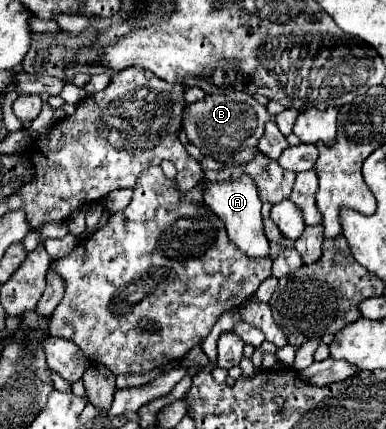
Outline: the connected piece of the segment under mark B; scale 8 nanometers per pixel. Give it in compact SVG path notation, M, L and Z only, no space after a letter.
M230 92L230 94L208 94L202 100L186 106L182 128L188 140L204 154L218 162L246 164L256 156L258 140L264 134L264 124L272 120L272 114L260 106L252 94Z

